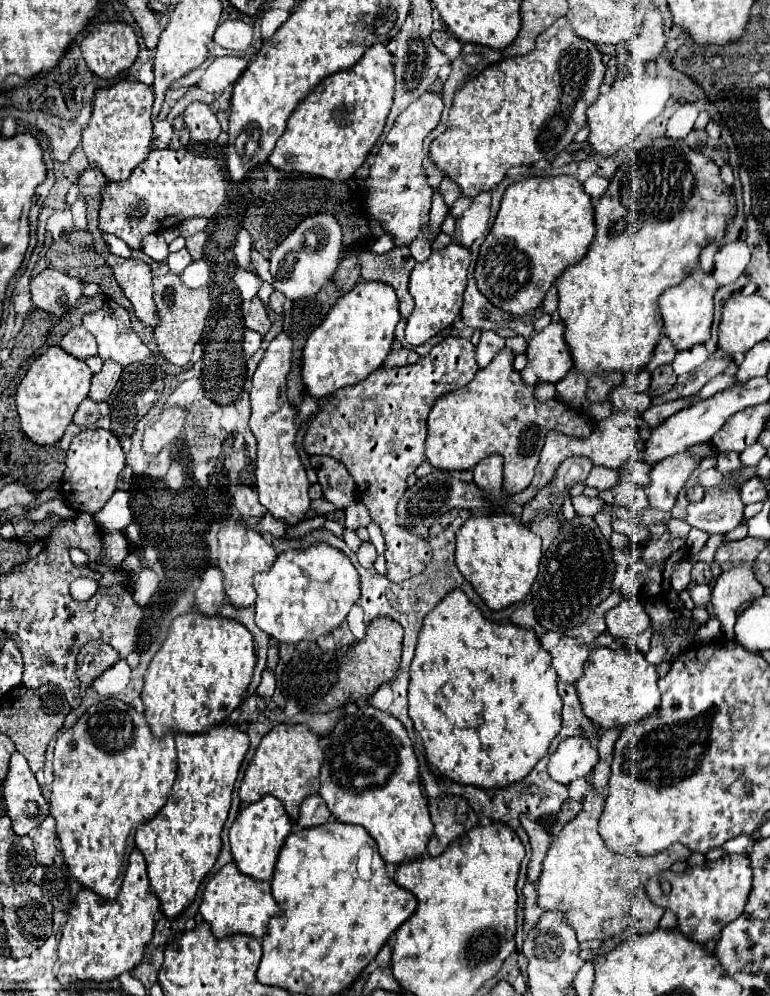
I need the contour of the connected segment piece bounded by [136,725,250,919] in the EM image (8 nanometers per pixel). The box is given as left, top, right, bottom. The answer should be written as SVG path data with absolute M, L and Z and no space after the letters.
M214 725L200 735L176 735L178 773L174 789L160 813L136 831L136 849L144 855L150 891L158 897L168 919L176 919L194 901L202 879L218 859L222 849L220 833L248 747L248 735L236 727Z

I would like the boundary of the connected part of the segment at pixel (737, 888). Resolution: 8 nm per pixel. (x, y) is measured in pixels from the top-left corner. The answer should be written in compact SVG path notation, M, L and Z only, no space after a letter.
M724 855L718 861L706 861L704 865L688 867L684 873L660 873L658 883L668 881L670 893L658 895L656 903L670 909L678 919L678 929L694 943L704 945L712 937L716 937L726 923L732 923L742 915L742 907L752 887L752 871L750 859L746 855Z

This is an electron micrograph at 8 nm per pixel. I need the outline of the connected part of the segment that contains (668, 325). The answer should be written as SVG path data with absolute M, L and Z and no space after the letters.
M698 265L696 269L690 269L686 279L680 285L668 287L664 295L658 299L660 313L664 319L664 335L668 335L678 351L690 349L698 343L706 343L710 339L710 327L712 327L712 297L718 289L718 283L710 273L704 273Z

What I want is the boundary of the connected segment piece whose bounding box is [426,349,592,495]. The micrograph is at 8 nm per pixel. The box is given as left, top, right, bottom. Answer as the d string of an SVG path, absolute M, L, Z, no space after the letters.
M504 349L486 369L480 369L466 387L440 397L430 411L426 439L426 457L434 469L442 471L474 469L484 457L494 453L502 455L504 495L516 495L530 485L550 431L560 431L574 439L586 439L592 433L590 419L568 409L562 401L536 401L534 385L522 383L512 361L514 353Z

